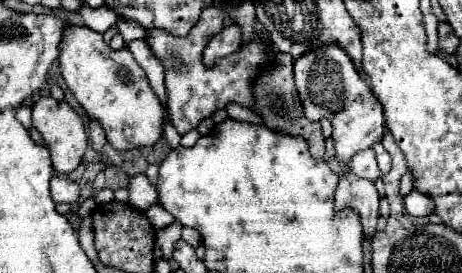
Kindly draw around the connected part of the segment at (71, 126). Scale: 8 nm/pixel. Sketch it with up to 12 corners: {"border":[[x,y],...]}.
{"border":[[40,97],[34,127],[54,169],[74,171],[88,145],[84,123],[66,101]]}

